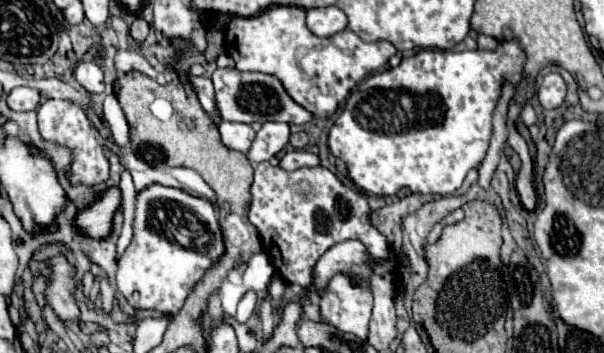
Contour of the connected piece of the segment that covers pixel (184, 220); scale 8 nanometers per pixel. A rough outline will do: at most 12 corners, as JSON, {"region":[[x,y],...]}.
{"region":[[150,185],[116,285],[176,315],[222,253],[212,203]]}

